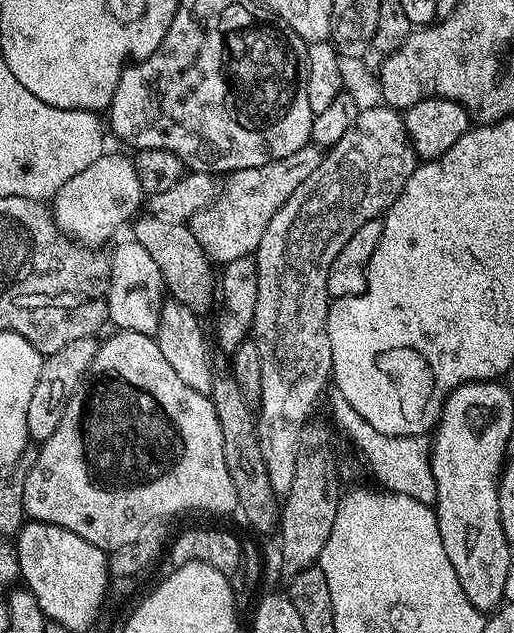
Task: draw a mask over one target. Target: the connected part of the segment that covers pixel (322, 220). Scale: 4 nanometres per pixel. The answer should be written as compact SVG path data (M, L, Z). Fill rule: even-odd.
M364 106L360 110L359 116L355 118L353 125L345 133L345 137L341 137L341 141L334 143L333 149L324 154L321 165L317 165L317 169L309 177L305 177L305 181L301 181L301 185L297 185L297 189L293 189L289 201L285 201L285 205L281 205L281 209L277 209L277 213L273 213L273 217L265 229L265 237L261 237L261 245L256 249L253 256L257 265L257 313L253 313L251 335L257 345L257 353L261 357L261 397L257 404L255 432L259 435L261 457L265 457L265 469L269 473L269 485L273 485L273 489L279 497L286 497L293 485L293 461L297 461L297 436L301 434L301 429L312 418L311 410L314 409L315 402L318 401L319 394L323 391L323 386L326 383L328 386L331 379L331 350L327 336L329 265L333 265L333 257L337 257L337 253L341 253L341 245L345 245L345 241L349 241L349 237L353 237L353 233L357 233L357 229L361 229L361 225L365 225L365 221L373 221L386 212L391 202L401 193L401 189L405 189L405 181L413 174L417 166L415 148L411 146L403 130L400 112L394 107L378 106Z

